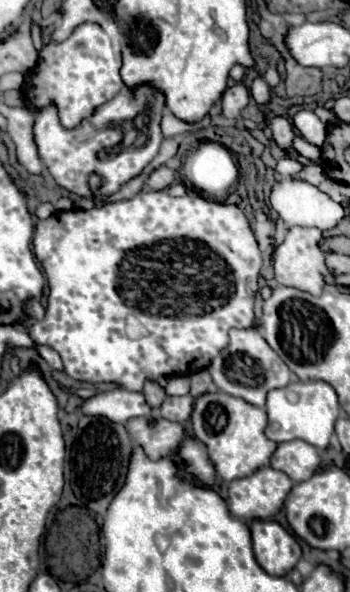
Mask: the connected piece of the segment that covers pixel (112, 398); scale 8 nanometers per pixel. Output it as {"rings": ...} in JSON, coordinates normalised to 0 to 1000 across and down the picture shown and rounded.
{"rings":[[[320,655],[309,662],[269,666],[246,672],[223,693],[246,703],[303,703],[337,716],[360,716],[377,706],[434,699],[411,676],[411,666],[366,662],[354,655]]]}

